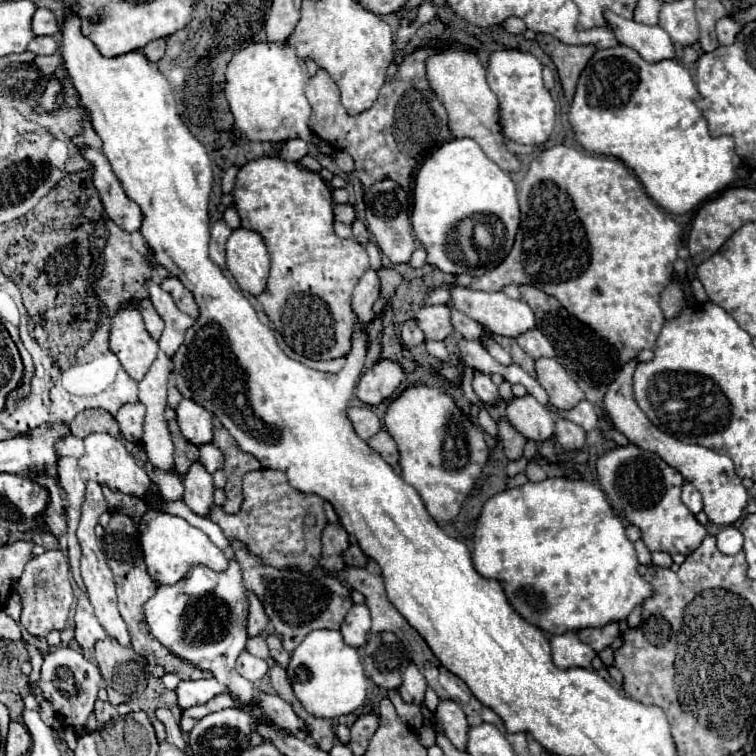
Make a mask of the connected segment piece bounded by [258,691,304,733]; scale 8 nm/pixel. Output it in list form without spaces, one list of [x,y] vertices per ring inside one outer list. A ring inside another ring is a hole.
[[[258,693],[258,703],[260,703],[260,707],[266,711],[266,715],[278,725],[278,727],[282,727],[282,729],[286,729],[286,731],[290,731],[290,733],[294,733],[294,731],[300,731],[300,729],[304,729],[304,723],[302,723],[302,719],[298,719],[298,715],[294,715],[294,711],[292,711],[292,707],[286,703],[286,701],[282,701],[278,695],[270,695],[270,693]]]

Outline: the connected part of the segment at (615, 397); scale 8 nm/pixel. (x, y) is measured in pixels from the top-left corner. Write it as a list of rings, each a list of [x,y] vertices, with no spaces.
[[[632,359],[630,363],[626,363],[620,373],[616,375],[614,383],[610,383],[608,387],[608,395],[604,397],[604,411],[612,417],[612,423],[614,427],[624,433],[634,445],[638,445],[640,449],[646,449],[646,451],[652,451],[656,455],[660,455],[670,467],[678,469],[686,481],[694,483],[694,487],[702,493],[702,499],[704,499],[704,513],[708,515],[708,519],[716,525],[730,525],[730,523],[736,523],[744,509],[746,509],[746,503],[750,499],[746,487],[742,485],[742,479],[736,475],[734,471],[734,461],[728,457],[728,455],[722,455],[722,453],[716,453],[708,447],[702,447],[702,445],[690,445],[690,443],[682,443],[666,433],[662,433],[660,429],[656,429],[646,413],[638,407],[638,403],[634,401],[634,391],[632,391],[632,375],[634,375],[634,369],[636,369],[638,361]]]

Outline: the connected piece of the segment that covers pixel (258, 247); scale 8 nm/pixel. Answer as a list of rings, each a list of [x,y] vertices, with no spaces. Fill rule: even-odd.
[[[234,229],[226,241],[226,265],[242,291],[260,295],[266,289],[270,271],[264,237],[252,229]]]

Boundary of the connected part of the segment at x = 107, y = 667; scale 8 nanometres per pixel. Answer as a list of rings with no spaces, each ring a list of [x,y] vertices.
[[[108,637],[96,643],[96,663],[102,677],[112,683],[114,691],[126,697],[138,697],[148,683],[148,663],[132,647],[122,647],[116,639]]]

